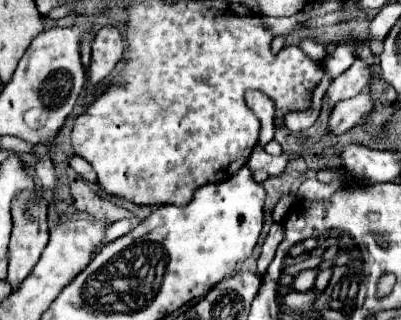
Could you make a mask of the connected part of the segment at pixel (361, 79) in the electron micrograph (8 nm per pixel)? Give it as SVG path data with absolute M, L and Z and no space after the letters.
M355 60L353 66L349 70L345 70L337 80L333 80L333 84L327 90L327 102L329 108L333 108L337 102L347 100L357 96L359 92L363 92L363 88L367 88L370 82L372 69L365 60Z

